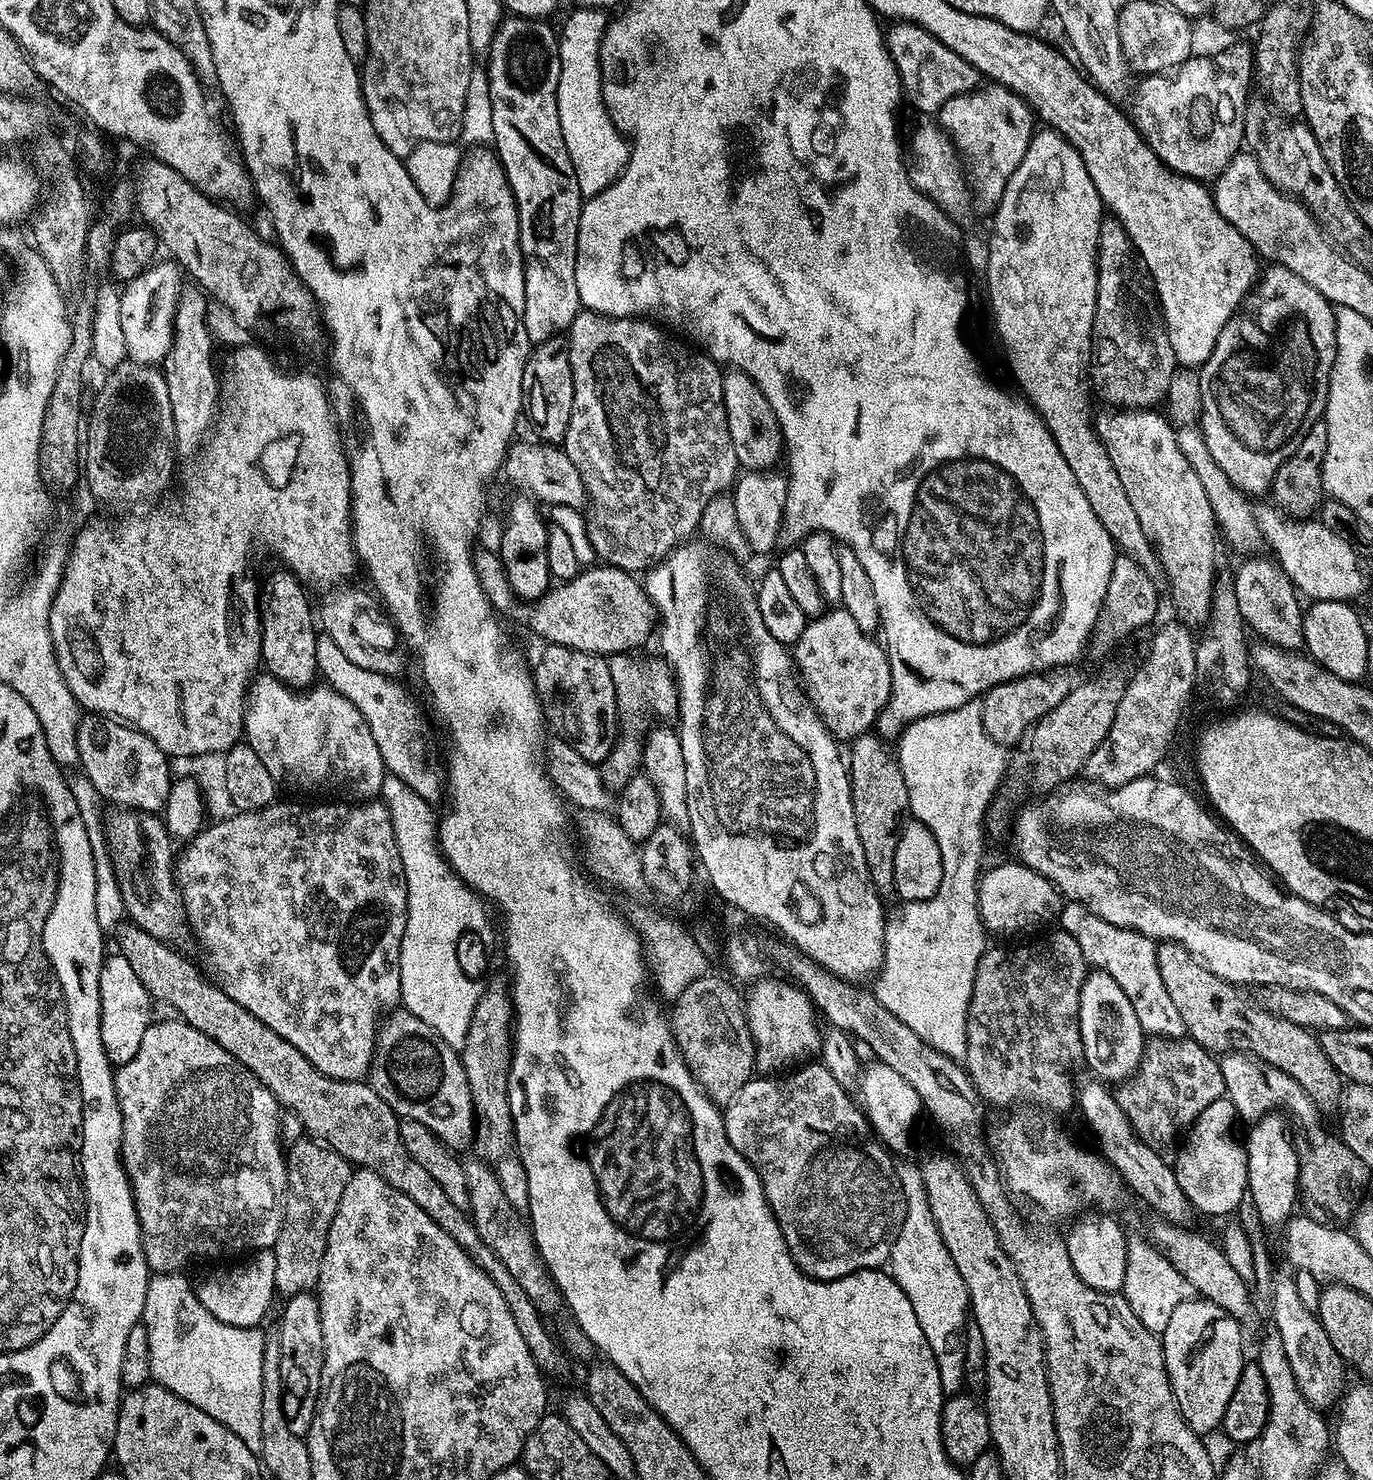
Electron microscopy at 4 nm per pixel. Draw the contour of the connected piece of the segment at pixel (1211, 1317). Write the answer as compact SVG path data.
M1185 1298L1170 1314L1170 1323L1162 1334L1166 1370L1174 1398L1190 1430L1207 1434L1223 1425L1226 1406L1246 1363L1240 1324L1222 1306L1203 1298Z

